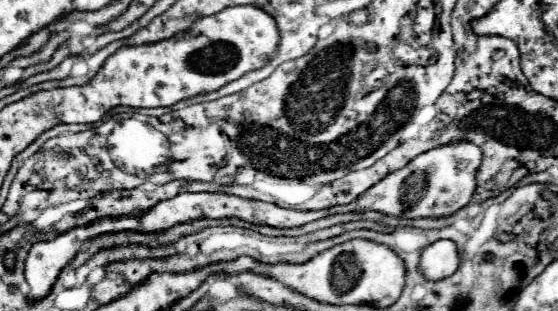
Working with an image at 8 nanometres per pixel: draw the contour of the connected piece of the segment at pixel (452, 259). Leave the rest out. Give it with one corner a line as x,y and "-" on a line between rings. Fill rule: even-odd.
442,239
428,245
420,261
422,273
432,281
450,277
458,269
458,265
460,265
460,253
456,243
450,239

